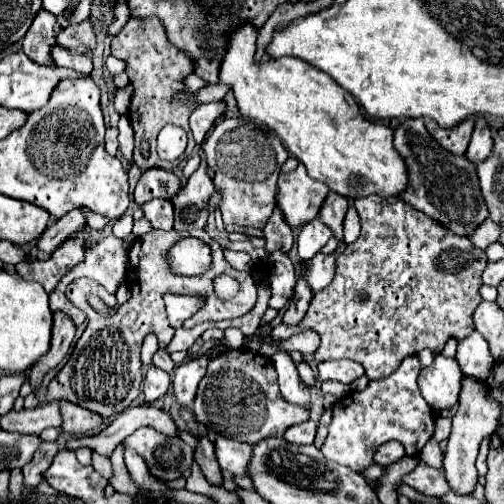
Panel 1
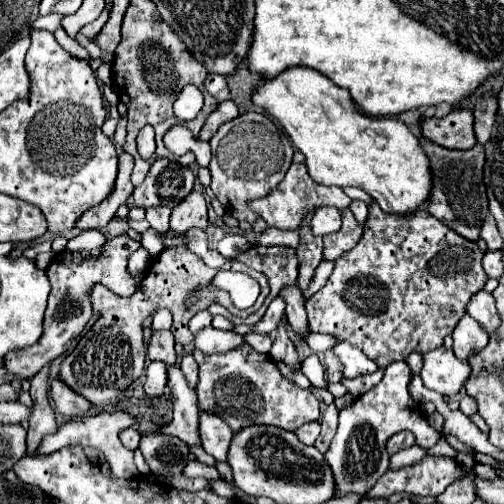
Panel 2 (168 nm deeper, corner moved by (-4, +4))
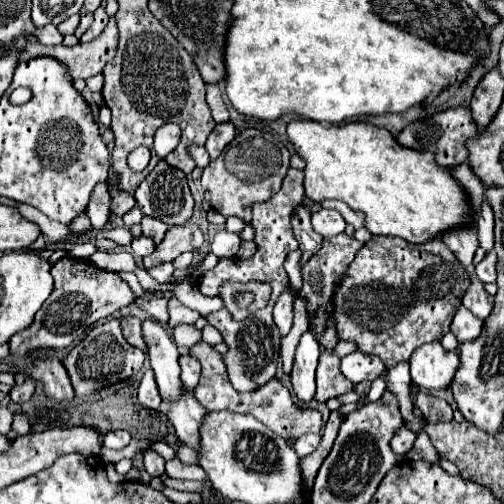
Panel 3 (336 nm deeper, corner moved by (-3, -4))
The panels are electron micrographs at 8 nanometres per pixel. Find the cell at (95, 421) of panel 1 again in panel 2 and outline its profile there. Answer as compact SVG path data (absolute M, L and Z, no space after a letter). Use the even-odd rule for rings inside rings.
M53 378L51 380L51 386L49 386L49 392L51 392L51 398L57 406L57 410L69 418L77 418L77 416L83 416L91 404L89 400L85 400L83 396L79 396L77 392L71 392L71 388L67 388L67 384L63 384L59 378Z

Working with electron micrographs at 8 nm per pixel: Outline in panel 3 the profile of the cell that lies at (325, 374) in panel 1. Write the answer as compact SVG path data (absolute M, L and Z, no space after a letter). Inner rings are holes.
M352 352L342 358L342 374L352 382L358 384L362 380L374 380L384 372L384 364L376 356L366 356L362 352Z

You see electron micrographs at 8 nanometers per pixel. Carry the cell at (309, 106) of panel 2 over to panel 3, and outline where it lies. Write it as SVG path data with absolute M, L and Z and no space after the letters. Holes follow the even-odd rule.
M292 120L288 138L296 154L306 162L304 188L314 202L336 198L366 214L366 228L372 234L400 236L422 244L444 230L464 226L472 210L468 198L430 152L400 146L386 130L366 122L322 124L314 120Z

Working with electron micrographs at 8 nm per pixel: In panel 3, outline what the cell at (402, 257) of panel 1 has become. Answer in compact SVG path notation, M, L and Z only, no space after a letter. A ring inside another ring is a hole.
M372 236L358 250L352 264L348 264L348 270L344 272L342 280L338 280L338 288L334 290L332 296L332 310L324 306L316 308L310 330L316 338L320 338L328 328L328 320L332 320L340 340L354 342L358 346L358 352L362 354L378 356L390 370L398 362L410 360L412 352L422 344L442 340L442 336L450 330L456 310L462 306L462 296L468 290L468 286L470 276L466 274L466 268L458 262L458 258L450 252L450 248L442 244L440 238L428 240L424 244L412 244L404 238Z

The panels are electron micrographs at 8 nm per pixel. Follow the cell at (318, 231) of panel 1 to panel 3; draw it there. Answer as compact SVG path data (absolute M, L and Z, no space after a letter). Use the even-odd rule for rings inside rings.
M322 208L322 210L312 214L312 226L314 226L314 232L328 238L328 236L338 236L340 232L344 232L346 222L344 222L340 212Z

